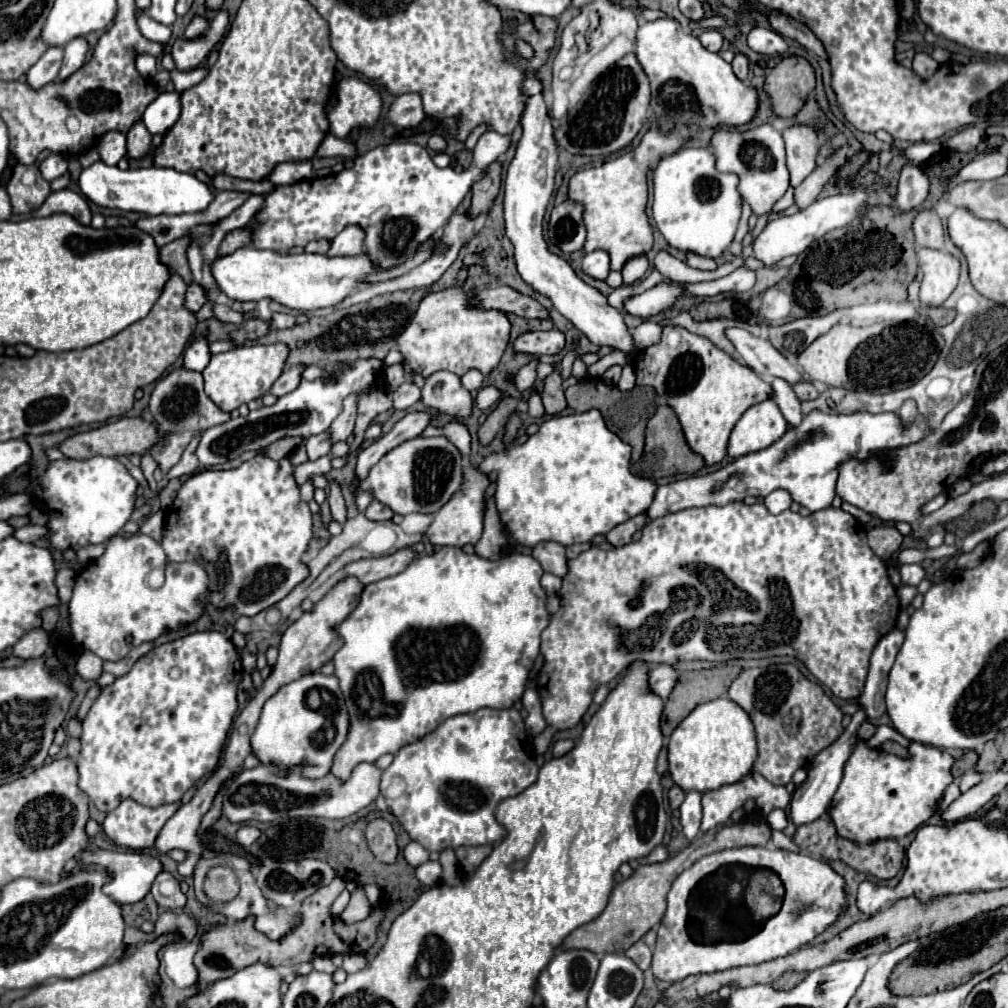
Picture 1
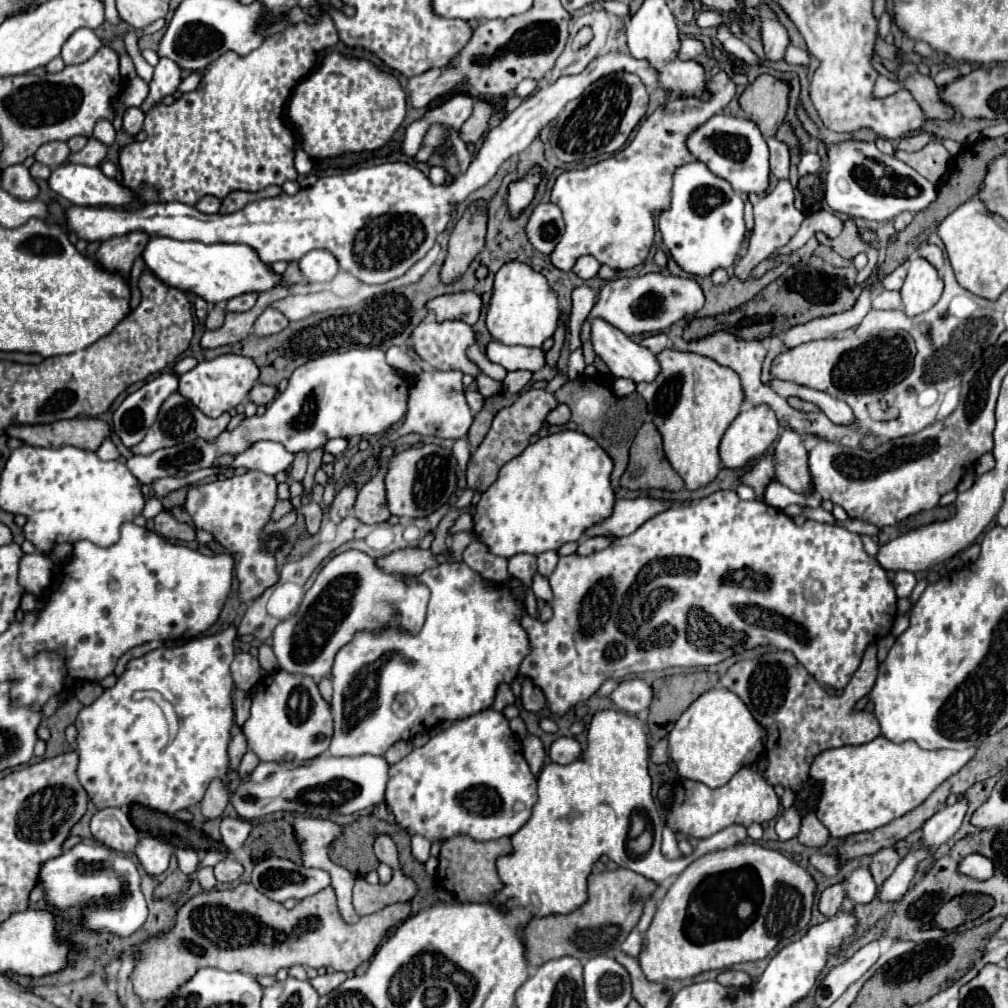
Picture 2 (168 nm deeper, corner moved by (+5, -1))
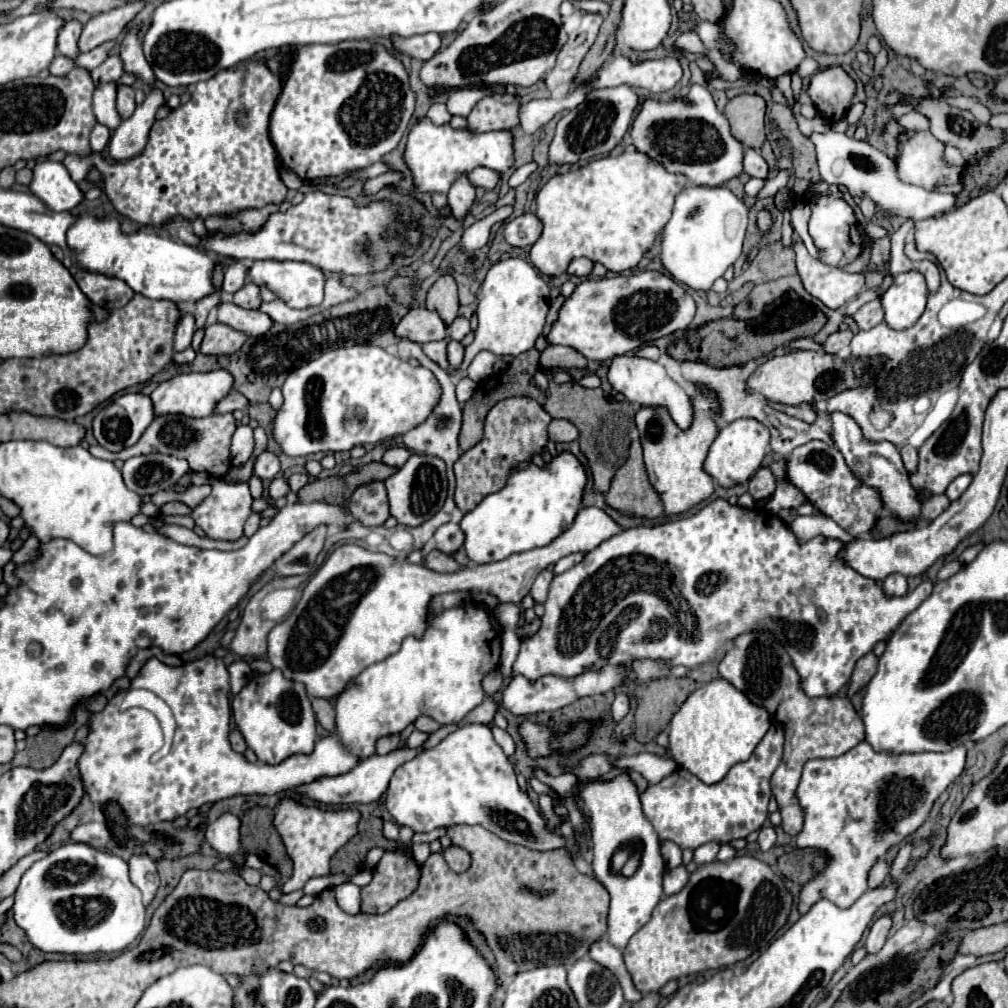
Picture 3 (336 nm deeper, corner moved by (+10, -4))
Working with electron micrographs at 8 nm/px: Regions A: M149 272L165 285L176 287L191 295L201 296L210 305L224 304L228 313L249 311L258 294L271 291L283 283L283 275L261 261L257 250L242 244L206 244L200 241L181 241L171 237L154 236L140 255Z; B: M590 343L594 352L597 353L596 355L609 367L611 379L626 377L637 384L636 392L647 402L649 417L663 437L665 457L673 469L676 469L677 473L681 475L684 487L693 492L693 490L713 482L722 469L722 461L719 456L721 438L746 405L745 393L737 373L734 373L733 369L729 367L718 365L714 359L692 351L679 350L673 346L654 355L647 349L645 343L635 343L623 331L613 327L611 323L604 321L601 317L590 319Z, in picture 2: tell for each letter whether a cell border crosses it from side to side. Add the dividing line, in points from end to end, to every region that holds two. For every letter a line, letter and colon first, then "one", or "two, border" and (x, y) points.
A: two, border (256, 295), (253, 292), (247, 292), (243, 295), (233, 296), (224, 304)
B: two, border (656, 355), (655, 358), (659, 366), (657, 374), (651, 380), (641, 381), (637, 384)

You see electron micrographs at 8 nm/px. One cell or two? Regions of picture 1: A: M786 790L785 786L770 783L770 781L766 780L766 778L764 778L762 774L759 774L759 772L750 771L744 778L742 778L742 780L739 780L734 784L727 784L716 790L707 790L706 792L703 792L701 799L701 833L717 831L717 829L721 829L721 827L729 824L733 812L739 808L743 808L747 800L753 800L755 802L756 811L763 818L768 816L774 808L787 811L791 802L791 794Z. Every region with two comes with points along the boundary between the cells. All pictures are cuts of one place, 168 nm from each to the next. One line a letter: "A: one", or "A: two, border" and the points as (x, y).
A: one

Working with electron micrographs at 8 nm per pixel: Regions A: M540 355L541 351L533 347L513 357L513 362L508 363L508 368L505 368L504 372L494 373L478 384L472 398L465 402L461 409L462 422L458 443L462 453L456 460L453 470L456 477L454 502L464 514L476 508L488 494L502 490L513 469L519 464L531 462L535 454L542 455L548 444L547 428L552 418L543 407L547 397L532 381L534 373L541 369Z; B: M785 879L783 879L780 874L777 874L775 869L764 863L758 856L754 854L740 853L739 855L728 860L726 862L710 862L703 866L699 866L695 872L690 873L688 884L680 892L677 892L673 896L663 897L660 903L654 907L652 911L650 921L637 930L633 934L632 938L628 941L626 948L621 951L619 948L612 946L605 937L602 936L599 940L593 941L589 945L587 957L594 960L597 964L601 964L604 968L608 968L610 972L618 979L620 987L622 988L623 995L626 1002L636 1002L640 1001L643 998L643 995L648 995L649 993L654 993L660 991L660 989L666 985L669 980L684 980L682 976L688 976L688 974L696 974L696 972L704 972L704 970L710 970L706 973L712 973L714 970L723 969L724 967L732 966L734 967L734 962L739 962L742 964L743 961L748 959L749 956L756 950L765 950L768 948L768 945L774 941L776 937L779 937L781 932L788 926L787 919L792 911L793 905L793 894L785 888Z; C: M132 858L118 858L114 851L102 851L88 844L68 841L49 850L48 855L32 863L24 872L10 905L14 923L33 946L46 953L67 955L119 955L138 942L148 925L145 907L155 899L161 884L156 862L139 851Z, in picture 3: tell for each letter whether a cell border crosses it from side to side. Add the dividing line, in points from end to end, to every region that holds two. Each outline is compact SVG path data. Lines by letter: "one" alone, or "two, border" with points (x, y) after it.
A: two, border (542, 405), (532, 397), (524, 395), (500, 399), (483, 419), (481, 439), (462, 452)
B: two, border (623, 951), (623, 963), (629, 973), (631, 982), (643, 994)
C: two, border (127, 860), (129, 880), (140, 892), (142, 903), (145, 906)

